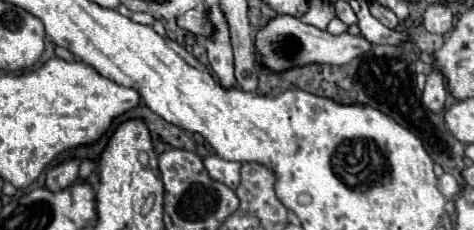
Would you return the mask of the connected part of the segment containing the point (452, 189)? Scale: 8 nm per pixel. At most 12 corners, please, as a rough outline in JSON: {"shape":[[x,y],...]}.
{"shape":[[450,173],[438,179],[438,189],[444,197],[458,193],[458,181]]}

